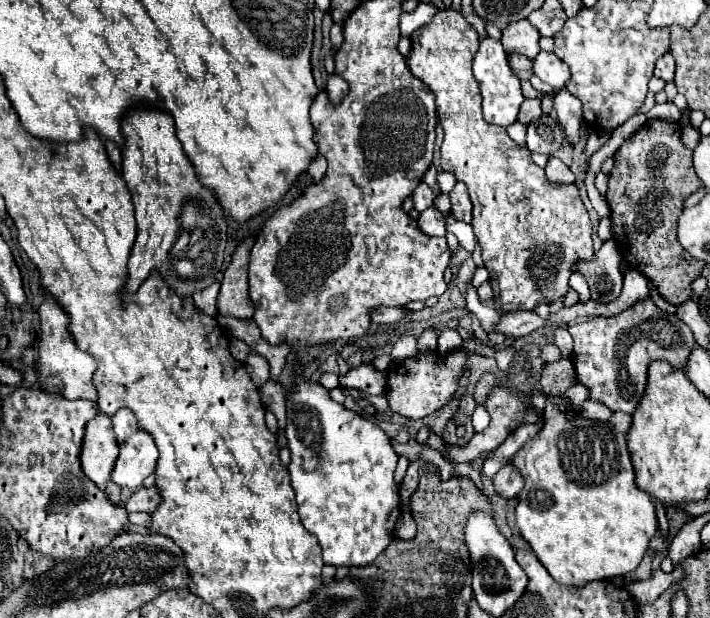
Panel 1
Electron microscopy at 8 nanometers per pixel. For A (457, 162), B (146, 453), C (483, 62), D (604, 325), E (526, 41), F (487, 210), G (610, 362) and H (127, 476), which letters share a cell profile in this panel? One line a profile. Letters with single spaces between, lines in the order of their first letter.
A F
B H
C
D G
E

